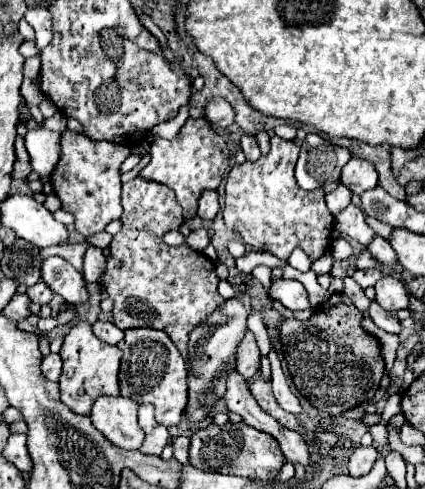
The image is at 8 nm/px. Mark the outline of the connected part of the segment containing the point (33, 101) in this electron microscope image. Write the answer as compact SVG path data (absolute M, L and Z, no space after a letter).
M27 77L23 78L22 85L20 87L20 92L23 100L27 104L32 116L36 121L38 121L38 125L42 123L44 120L44 116L42 115L39 104L45 98L44 94L41 90Z

